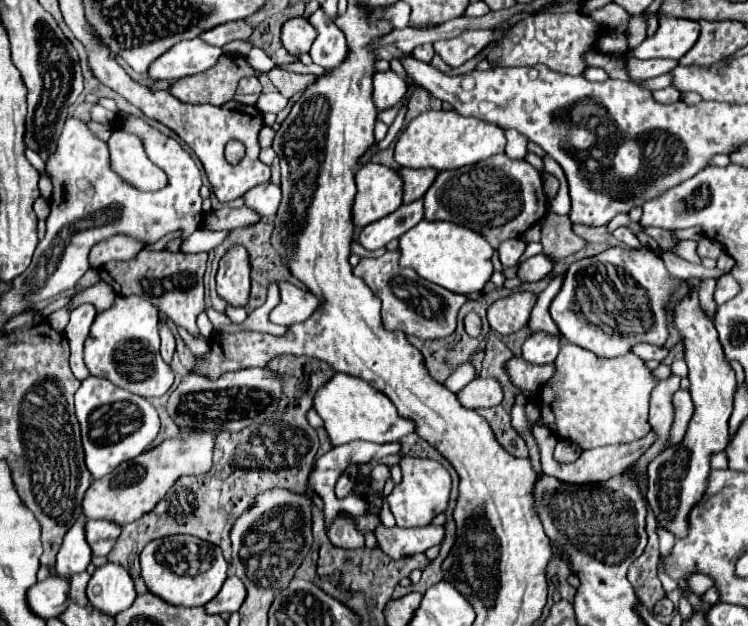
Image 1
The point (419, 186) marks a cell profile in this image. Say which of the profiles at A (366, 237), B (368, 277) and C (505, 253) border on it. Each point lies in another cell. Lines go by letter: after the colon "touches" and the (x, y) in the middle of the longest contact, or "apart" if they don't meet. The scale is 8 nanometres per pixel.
A: touches (412, 202)
B: apart
C: apart

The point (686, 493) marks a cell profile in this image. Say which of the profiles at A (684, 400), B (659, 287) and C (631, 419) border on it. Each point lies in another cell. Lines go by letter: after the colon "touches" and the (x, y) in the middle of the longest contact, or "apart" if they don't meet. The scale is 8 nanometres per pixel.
A: touches (689, 421)
B: touches (670, 311)
C: apart

